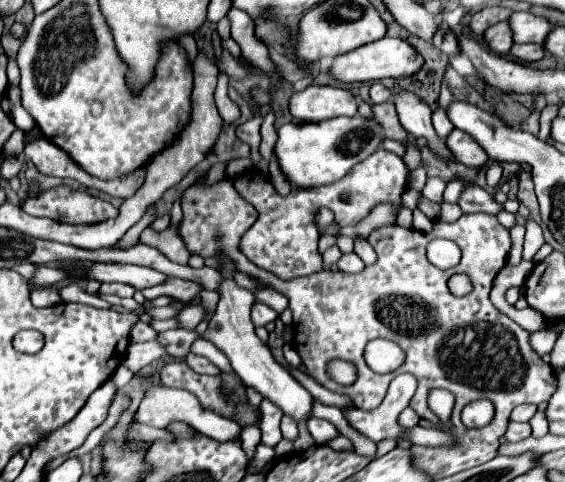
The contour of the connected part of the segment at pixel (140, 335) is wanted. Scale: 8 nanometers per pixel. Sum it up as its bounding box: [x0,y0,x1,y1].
[129,322,157,344]

